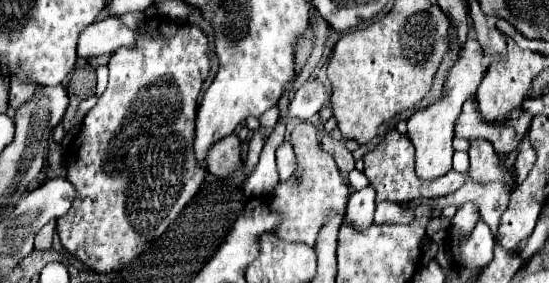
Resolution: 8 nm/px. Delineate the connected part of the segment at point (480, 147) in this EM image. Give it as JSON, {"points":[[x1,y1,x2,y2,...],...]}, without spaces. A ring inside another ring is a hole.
{"points":[[471,141,471,149,468,151,470,167,469,175,475,181,505,181,509,185,515,183,515,173,505,171,499,167,501,157,493,151,491,143,487,141]]}

